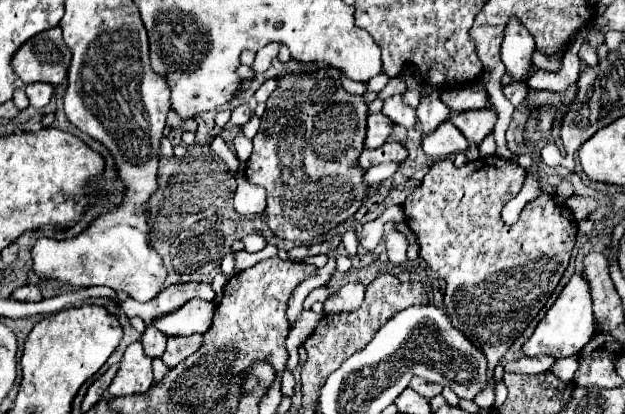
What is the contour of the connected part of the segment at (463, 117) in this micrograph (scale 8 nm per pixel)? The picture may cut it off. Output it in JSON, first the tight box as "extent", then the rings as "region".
{"extent":[448,108,496,144],"region":[[[482,108],[482,110],[466,110],[466,112],[454,112],[448,118],[470,144],[480,144],[488,132],[492,132],[496,124],[496,112]]]}

